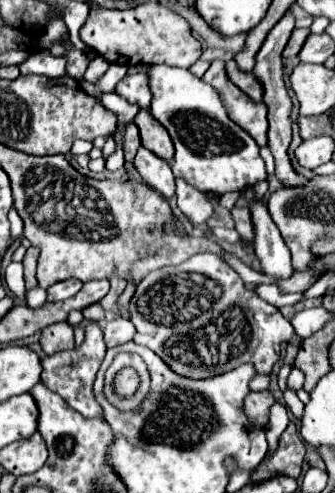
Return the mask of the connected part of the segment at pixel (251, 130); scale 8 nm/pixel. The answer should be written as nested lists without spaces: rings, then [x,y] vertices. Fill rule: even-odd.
[[[212,61],[210,69],[202,77],[208,85],[212,85],[222,105],[228,111],[228,117],[240,125],[260,147],[266,145],[266,131],[268,131],[268,119],[266,119],[266,105],[254,103],[250,97],[246,97],[228,77],[224,71],[224,61]]]

